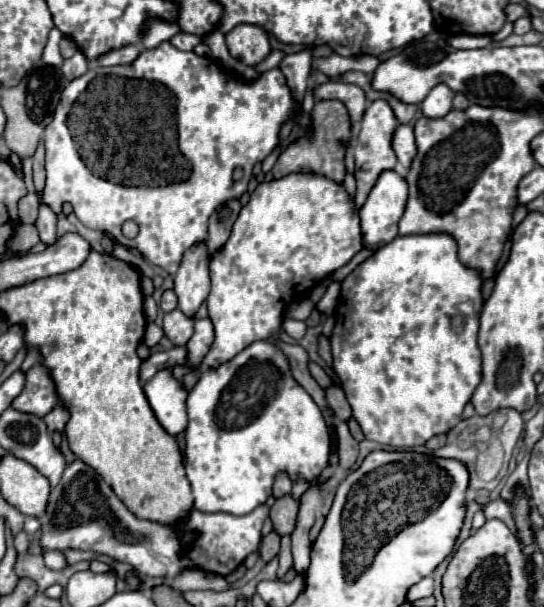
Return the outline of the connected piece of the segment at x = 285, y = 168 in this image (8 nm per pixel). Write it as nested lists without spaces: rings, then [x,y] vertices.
[[[319,100],[311,110],[313,116],[313,138],[299,138],[287,146],[287,150],[279,156],[273,166],[273,178],[283,178],[287,174],[321,174],[331,178],[337,184],[343,184],[347,168],[345,168],[345,152],[353,140],[349,112],[339,100]]]

